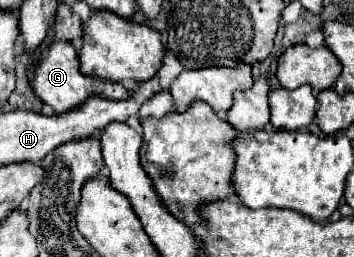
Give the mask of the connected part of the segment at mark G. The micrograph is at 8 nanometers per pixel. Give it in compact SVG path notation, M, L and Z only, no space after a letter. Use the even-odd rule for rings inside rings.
M56 40L50 44L48 54L36 62L28 78L34 94L44 104L50 104L54 112L66 112L66 108L74 108L74 104L82 104L82 100L86 100L86 96L94 92L94 78L84 76L78 70L78 50L74 50L68 42L62 42L62 40Z

